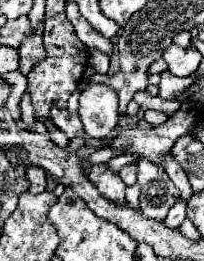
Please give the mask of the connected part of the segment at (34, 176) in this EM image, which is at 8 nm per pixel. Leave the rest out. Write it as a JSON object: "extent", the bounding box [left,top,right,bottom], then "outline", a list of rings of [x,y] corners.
{"extent":[27,166,47,194],"outline":[[[29,166],[27,168],[27,178],[31,182],[29,186],[29,192],[31,194],[41,194],[45,190],[45,184],[47,184],[47,172],[39,166]]]}

